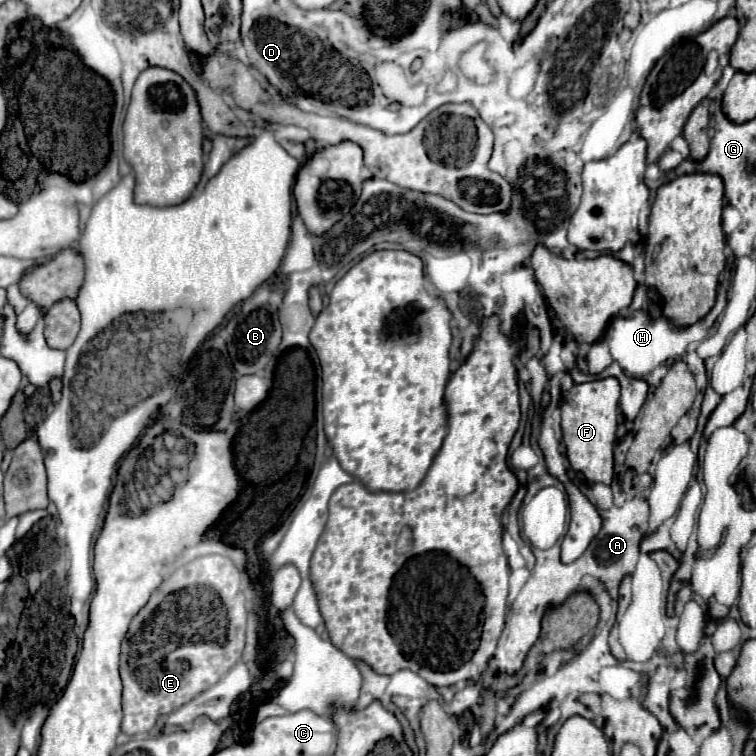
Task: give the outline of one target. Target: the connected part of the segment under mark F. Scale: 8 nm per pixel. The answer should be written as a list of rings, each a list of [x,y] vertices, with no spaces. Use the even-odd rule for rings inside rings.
[[[616,377],[596,379],[588,383],[574,383],[570,389],[570,401],[560,403],[562,411],[562,439],[570,465],[580,471],[592,483],[610,485],[614,479],[612,451],[617,441],[620,385]]]

